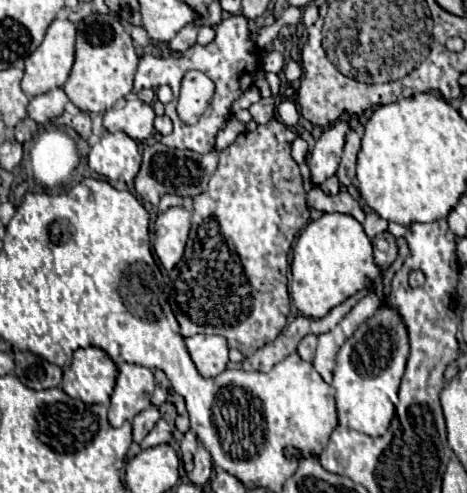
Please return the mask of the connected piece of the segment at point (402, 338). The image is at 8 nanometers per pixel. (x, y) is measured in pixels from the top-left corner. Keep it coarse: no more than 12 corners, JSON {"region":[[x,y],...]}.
{"region":[[382,304],[338,352],[338,422],[382,436],[410,344]]}

